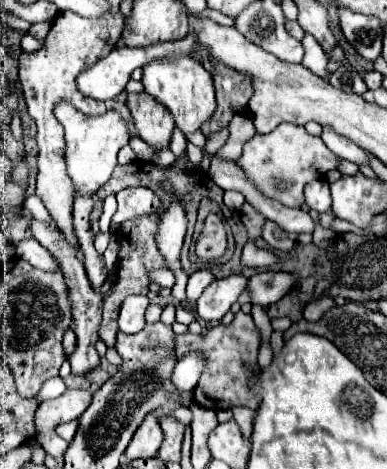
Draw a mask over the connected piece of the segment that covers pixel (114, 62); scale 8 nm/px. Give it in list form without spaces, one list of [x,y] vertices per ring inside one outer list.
[[[188,34],[184,40],[176,40],[176,42],[166,42],[166,44],[156,44],[156,46],[148,46],[148,48],[128,48],[124,44],[118,44],[106,58],[100,58],[96,64],[92,64],[90,68],[82,70],[76,78],[76,86],[78,90],[88,96],[88,98],[94,98],[94,100],[102,100],[102,102],[108,102],[112,98],[116,98],[124,86],[128,84],[130,80],[130,74],[136,70],[136,68],[142,68],[148,60],[152,58],[162,58],[162,56],[168,56],[172,52],[190,52],[192,50],[192,44],[194,44],[194,36]]]

